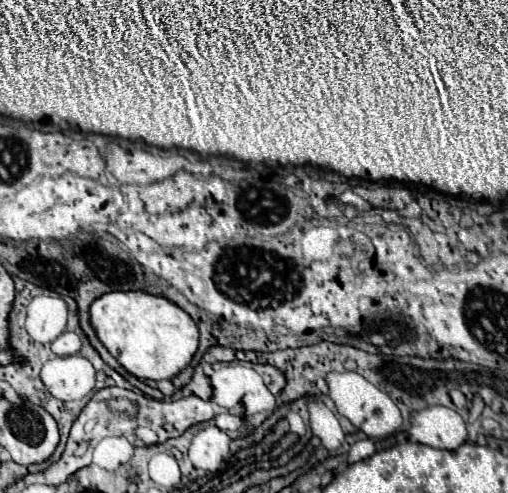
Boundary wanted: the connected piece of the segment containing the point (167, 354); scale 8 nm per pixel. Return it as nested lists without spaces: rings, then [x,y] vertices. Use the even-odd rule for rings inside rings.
[[[109,291],[89,307],[89,319],[99,341],[135,377],[173,379],[185,369],[199,343],[195,321],[173,301],[145,291]]]

